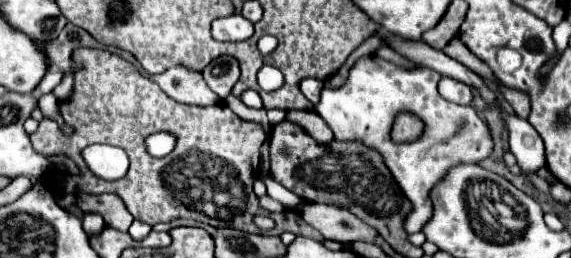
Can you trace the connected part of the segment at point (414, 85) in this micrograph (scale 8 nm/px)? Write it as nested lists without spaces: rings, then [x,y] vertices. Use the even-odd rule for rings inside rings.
[[[362,58],[350,68],[346,84],[340,88],[324,88],[320,102],[314,106],[332,128],[336,140],[362,140],[384,156],[392,176],[414,204],[412,214],[404,222],[408,234],[420,232],[432,218],[430,190],[452,166],[480,164],[494,150],[490,128],[478,118],[474,108],[446,102],[438,94],[438,80],[440,74],[430,68],[402,68],[394,62],[366,62],[366,58]],[[400,112],[410,112],[424,124],[422,134],[414,142],[396,144],[390,138],[394,118]]]

